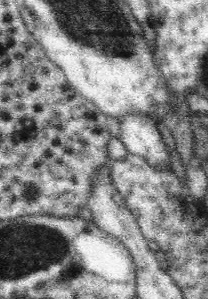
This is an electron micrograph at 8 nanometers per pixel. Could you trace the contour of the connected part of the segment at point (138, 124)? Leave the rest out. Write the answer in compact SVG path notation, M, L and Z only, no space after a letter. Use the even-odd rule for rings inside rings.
M129 114L120 121L120 140L129 154L137 155L155 170L171 170L170 151L156 121L145 114Z

